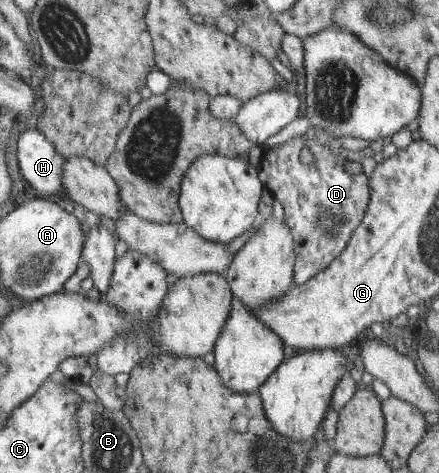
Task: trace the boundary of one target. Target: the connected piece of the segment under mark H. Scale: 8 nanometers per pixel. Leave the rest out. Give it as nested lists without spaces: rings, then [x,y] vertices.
[[[34,125],[19,135],[17,158],[23,178],[41,197],[60,194],[68,158]]]

